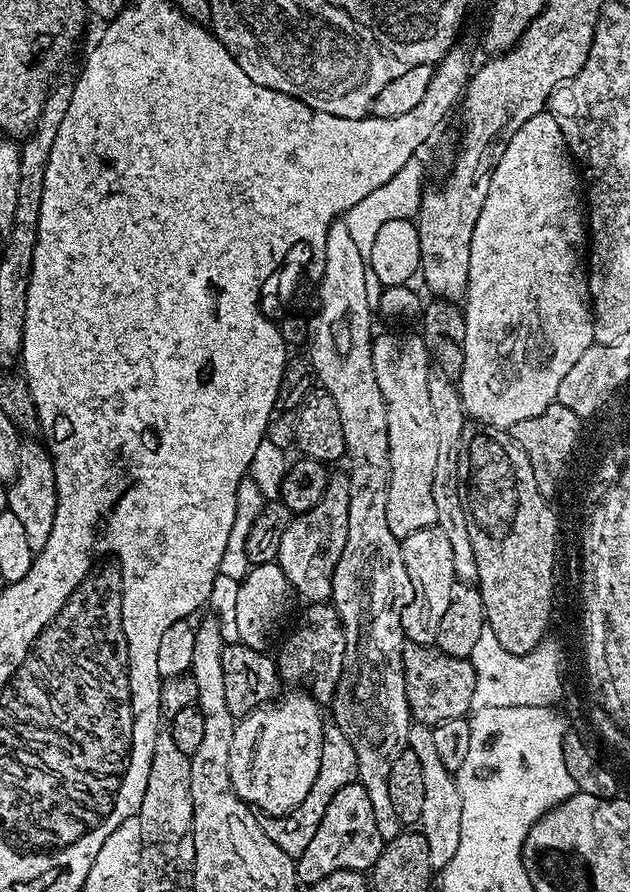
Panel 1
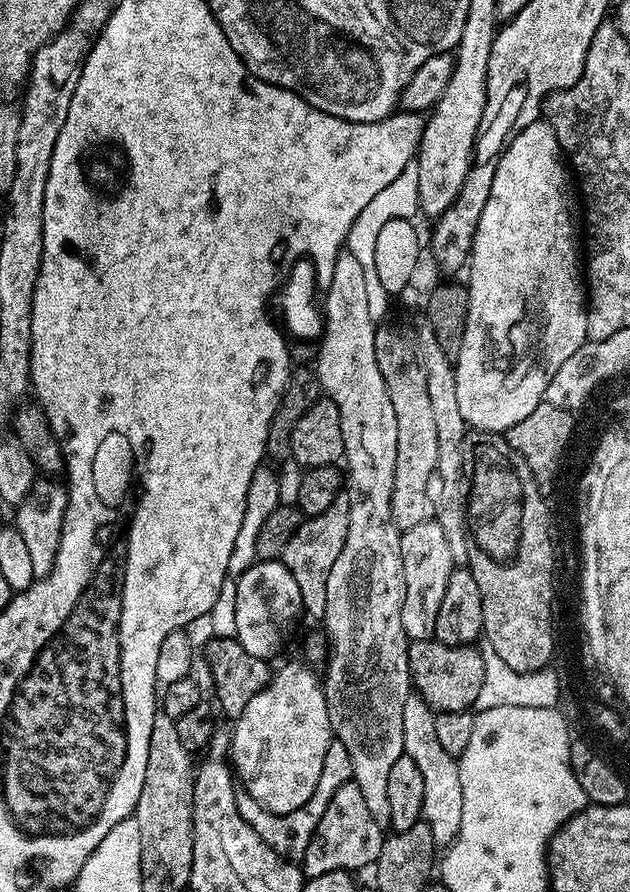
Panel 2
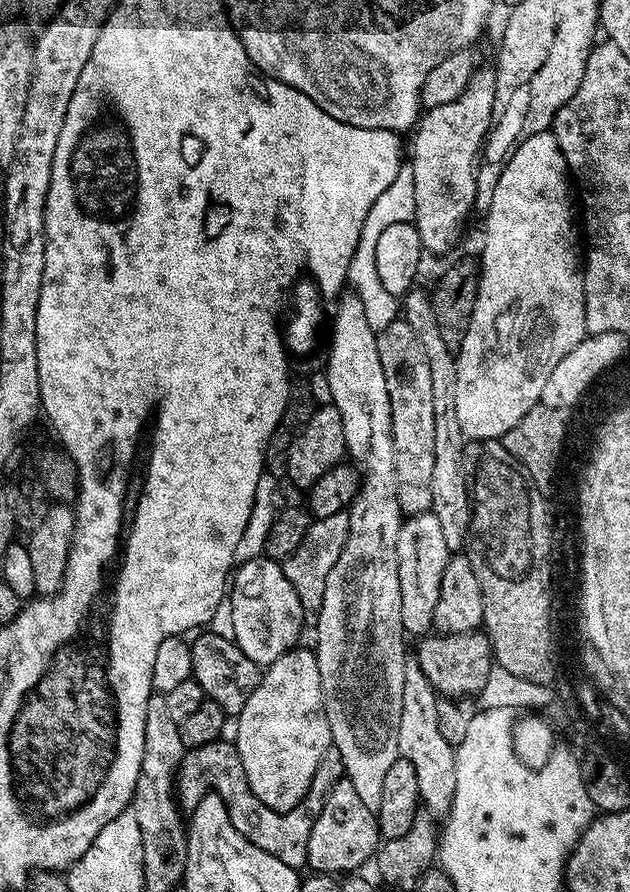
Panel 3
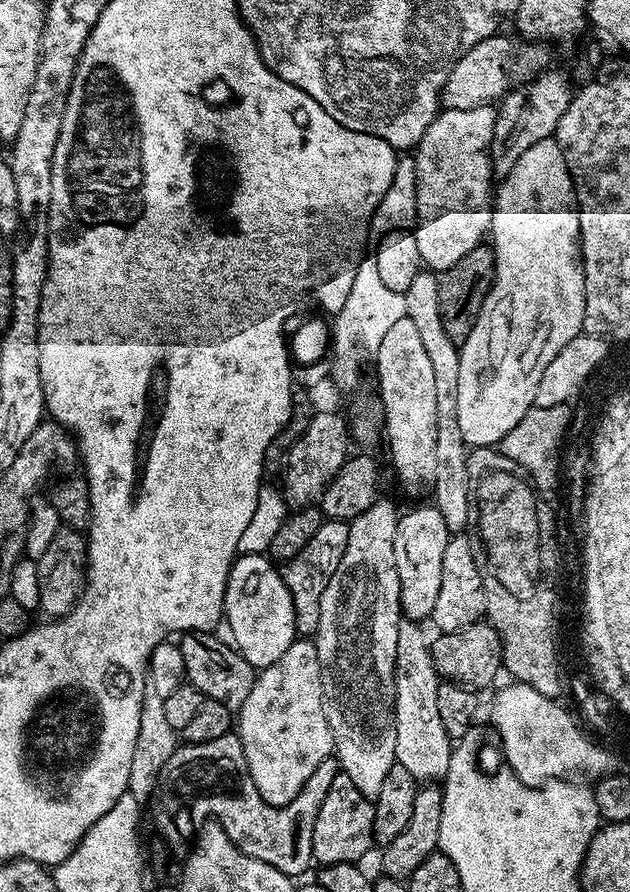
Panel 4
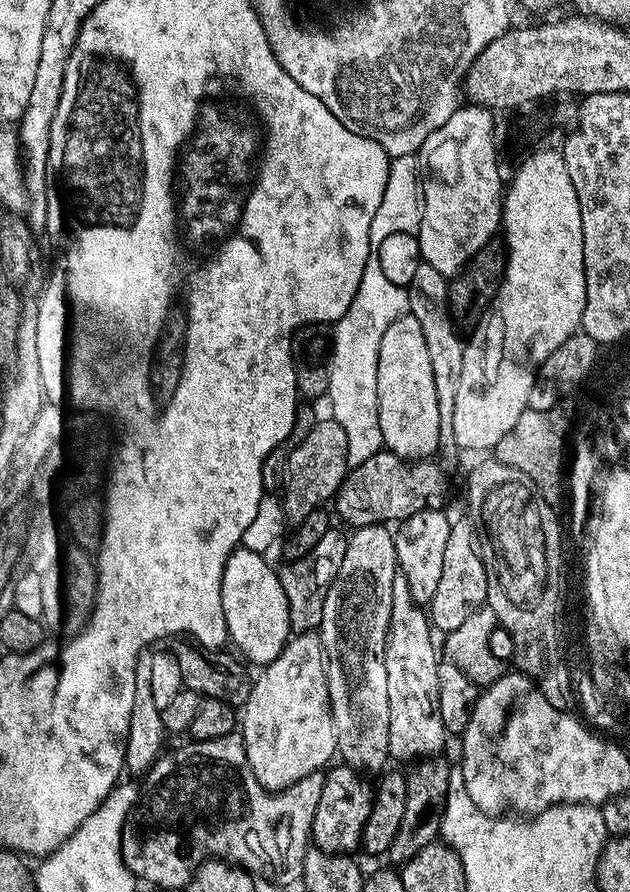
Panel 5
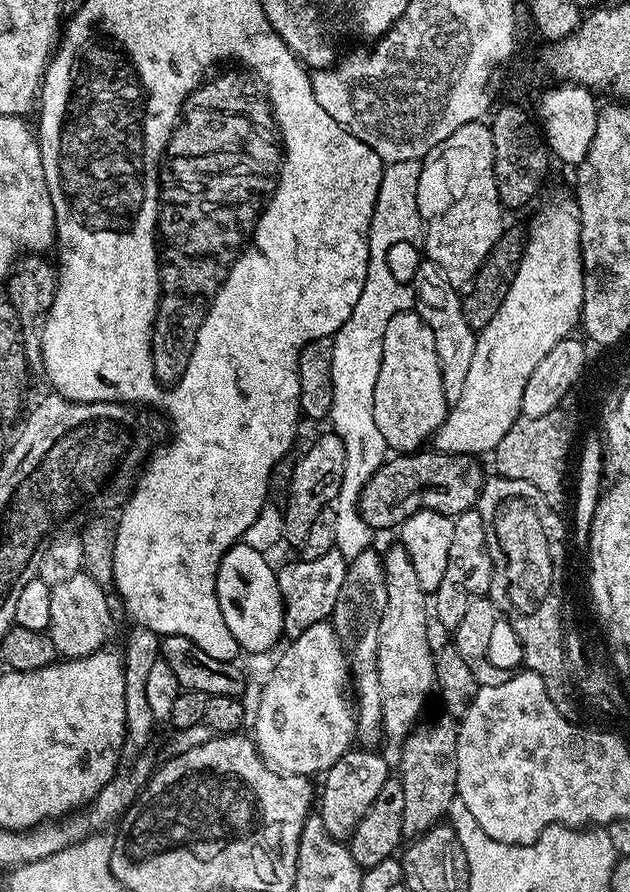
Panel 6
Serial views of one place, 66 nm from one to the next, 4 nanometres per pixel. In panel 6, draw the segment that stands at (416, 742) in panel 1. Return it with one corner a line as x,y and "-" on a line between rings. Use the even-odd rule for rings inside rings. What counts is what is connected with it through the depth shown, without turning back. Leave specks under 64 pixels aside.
393,543
393,548
383,553
384,581
386,582
386,606
378,626
378,682
382,690
382,722
384,723
383,735
395,742
403,742
412,729
417,727
420,715
428,704
428,699
433,699
436,687
436,662
434,647
428,641
428,620
430,624
430,600
418,586
418,577
414,574
414,565
410,563
410,554
399,544

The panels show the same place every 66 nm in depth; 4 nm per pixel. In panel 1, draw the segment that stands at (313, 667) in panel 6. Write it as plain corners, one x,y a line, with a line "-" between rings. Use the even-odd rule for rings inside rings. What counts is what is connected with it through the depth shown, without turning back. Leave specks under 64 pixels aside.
288,690
273,700
271,704
262,704
255,708
249,716
241,716
237,719
234,742
230,742
230,782
240,800
245,800
253,809
269,816
285,816
287,812
300,805
302,798
306,798
306,794
310,794
310,786
314,786
314,778
318,778
318,766
322,766
322,742
324,741
326,721
320,717
320,712
322,712
321,705
317,704
313,696
303,690

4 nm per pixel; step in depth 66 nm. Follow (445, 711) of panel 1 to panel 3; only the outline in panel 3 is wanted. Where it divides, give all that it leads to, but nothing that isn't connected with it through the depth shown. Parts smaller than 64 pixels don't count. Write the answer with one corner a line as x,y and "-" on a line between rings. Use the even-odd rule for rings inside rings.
483,631
466,634
428,634
419,641
414,652
418,666
422,666
422,674
430,682
430,686
444,698
476,698
486,686
486,678
490,678
490,670
494,666
492,643

